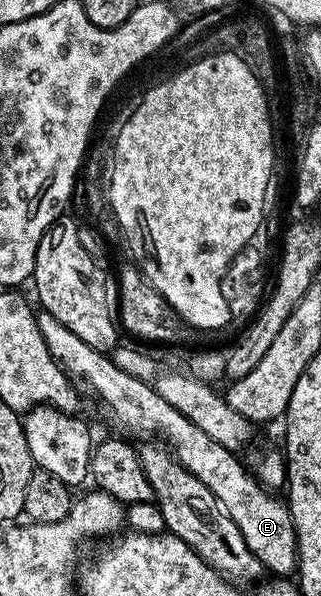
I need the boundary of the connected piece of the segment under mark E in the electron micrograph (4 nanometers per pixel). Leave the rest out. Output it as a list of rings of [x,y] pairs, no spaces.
[[[39,311],[37,317],[40,334],[44,334],[44,342],[54,356],[55,362],[61,364],[75,381],[83,380],[102,399],[103,406],[118,423],[118,428],[122,431],[119,433],[130,438],[158,438],[158,435],[162,435],[161,439],[176,459],[188,471],[196,474],[196,478],[200,478],[200,482],[204,482],[208,490],[212,490],[228,518],[232,518],[240,534],[244,534],[248,550],[256,554],[263,569],[278,578],[289,577],[295,571],[298,562],[298,537],[294,534],[289,503],[263,487],[257,475],[250,473],[249,476],[235,453],[220,446],[220,442],[215,442],[213,438],[208,438],[208,434],[204,434],[200,426],[184,418],[184,414],[180,414],[176,406],[168,406],[168,402],[164,402],[164,398],[160,398],[160,394],[156,394],[152,386],[140,382],[140,378],[132,378],[132,374],[124,374],[124,370],[120,370],[120,366],[116,366],[114,359],[107,353],[98,352],[92,346],[88,346],[88,342],[76,338],[76,334],[72,334],[68,326],[52,318],[52,314]]]

